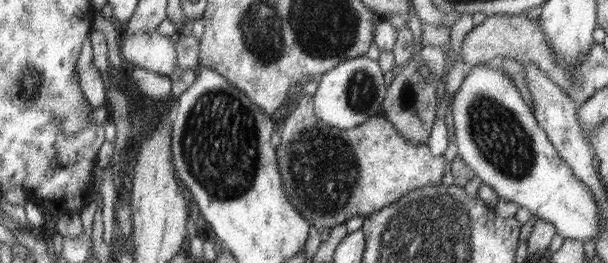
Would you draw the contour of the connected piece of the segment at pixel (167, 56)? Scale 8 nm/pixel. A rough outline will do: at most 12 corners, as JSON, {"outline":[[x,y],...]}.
{"outline":[[158,30],[127,36],[120,57],[165,76],[179,67],[175,42]]}

